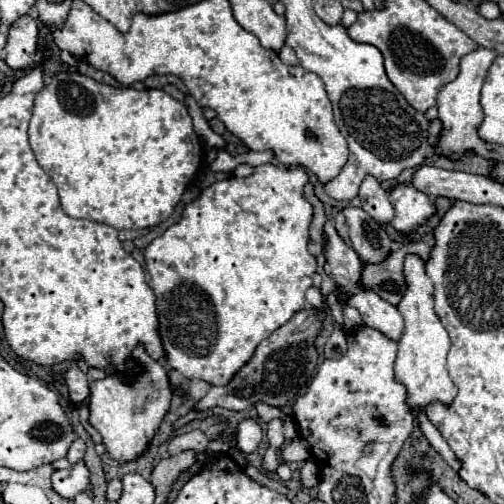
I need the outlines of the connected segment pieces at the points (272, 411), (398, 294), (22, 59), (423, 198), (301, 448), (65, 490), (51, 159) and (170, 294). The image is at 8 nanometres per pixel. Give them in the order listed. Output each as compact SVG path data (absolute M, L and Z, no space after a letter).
M258 403L258 405L256 405L256 411L258 411L258 415L260 415L260 419L262 419L264 423L272 421L274 417L282 417L282 419L286 419L286 415L284 415L278 407L272 407L272 405L262 405L262 403Z
M424 241L406 243L404 247L392 251L380 263L364 263L362 265L362 275L360 275L360 285L366 291L368 289L374 291L384 301L396 306L400 303L400 299L404 297L404 291L406 291L406 279L404 279L404 273L402 273L406 255L414 253L422 261L428 261L430 251L432 251L432 245L428 245Z
M30 15L18 17L10 31L6 43L6 63L12 69L24 69L36 61L38 51L38 25Z
M394 189L390 193L390 203L396 209L392 227L406 235L416 231L436 213L434 201L418 189Z
M296 437L294 441L290 441L290 443L282 449L282 459L284 459L286 463L290 463L290 461L304 461L304 459L308 459L308 457L312 457L312 449L310 449L308 441L302 439L302 437Z
M76 463L70 465L68 469L52 473L52 489L64 499L74 499L88 487L90 483L88 479L90 479L88 467L84 463Z
M58 73L52 77L52 83L48 83L34 101L34 115L30 121L30 145L32 151L40 163L40 167L50 175L50 179L54 181L54 185L58 187L58 195L60 195L60 205L64 209L66 215L76 217L76 219L92 219L98 223L106 223L114 229L144 229L144 227L154 227L160 221L168 219L176 207L176 203L180 201L186 185L192 181L192 177L196 175L200 163L202 163L202 141L200 137L196 137L194 129L192 129L192 117L188 115L188 109L184 111L184 103L172 99L166 91L162 89L134 89L134 87L112 87L106 83L98 83L82 73Z
M274 163L254 167L254 173L250 177L232 177L232 179L218 181L218 183L206 187L198 199L194 199L190 205L186 205L182 219L176 225L168 227L164 235L154 239L144 249L144 257L146 257L146 265L148 265L148 273L150 273L150 287L156 293L160 337L162 337L162 343L166 349L168 367L180 371L188 379L202 379L202 381L208 381L210 385L228 385L230 379L252 359L260 341L264 341L278 327L288 323L290 317L306 305L304 293L312 285L312 275L316 271L316 259L314 259L314 255L308 253L308 241L310 241L308 227L312 223L314 209L312 209L310 201L304 197L306 183L308 183L308 175L306 175L304 167L284 167L284 165L274 165Z

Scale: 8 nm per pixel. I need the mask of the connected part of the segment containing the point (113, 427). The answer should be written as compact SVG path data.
M142 345L132 351L132 357L142 365L144 371L138 377L132 377L130 383L120 375L108 375L102 381L90 383L90 425L98 429L106 451L116 461L134 461L148 449L158 425L170 409L172 399L166 367L150 359Z

